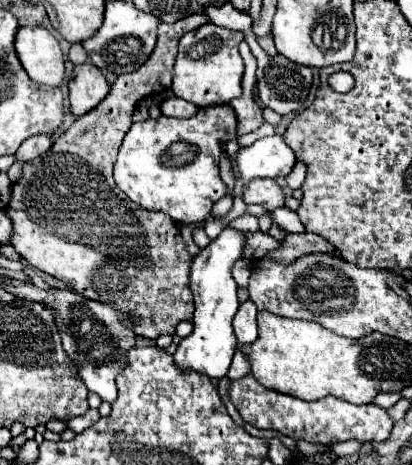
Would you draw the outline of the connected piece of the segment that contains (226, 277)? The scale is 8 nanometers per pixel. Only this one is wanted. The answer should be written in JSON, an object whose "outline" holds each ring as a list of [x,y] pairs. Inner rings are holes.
{"outline":[[[225,226],[221,234],[211,240],[207,248],[203,248],[193,264],[191,264],[191,290],[195,300],[195,330],[181,340],[177,352],[173,354],[175,364],[185,370],[195,370],[199,374],[207,374],[209,378],[223,378],[229,372],[231,358],[237,348],[237,338],[233,334],[231,320],[239,308],[237,300],[237,284],[231,276],[233,264],[243,258],[245,248],[245,232],[235,230],[231,226]]]}

